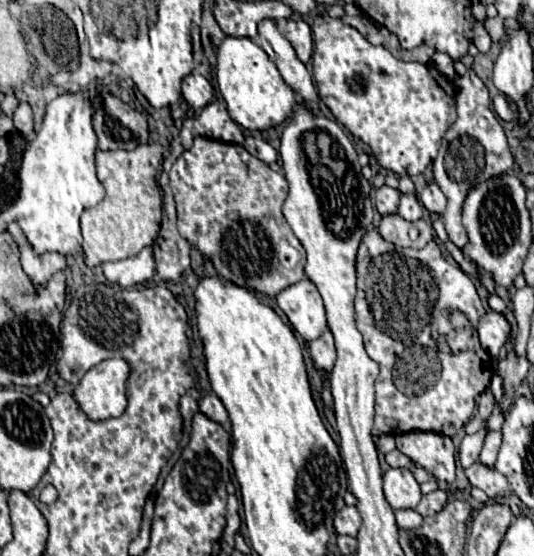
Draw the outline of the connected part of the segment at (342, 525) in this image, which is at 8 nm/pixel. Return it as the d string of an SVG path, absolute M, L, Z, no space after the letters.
M343 507L335 515L335 529L339 535L351 535L355 537L361 529L361 515L355 507Z

